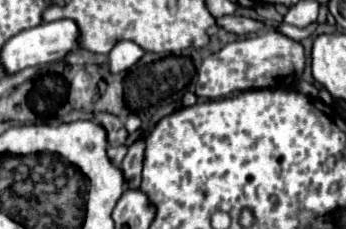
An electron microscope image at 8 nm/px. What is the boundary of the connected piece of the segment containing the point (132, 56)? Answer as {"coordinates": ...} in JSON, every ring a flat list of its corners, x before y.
{"coordinates":[[119,41,111,53,109,53,109,69,111,73,121,73,135,65,145,51,139,45,133,45,133,41]]}

